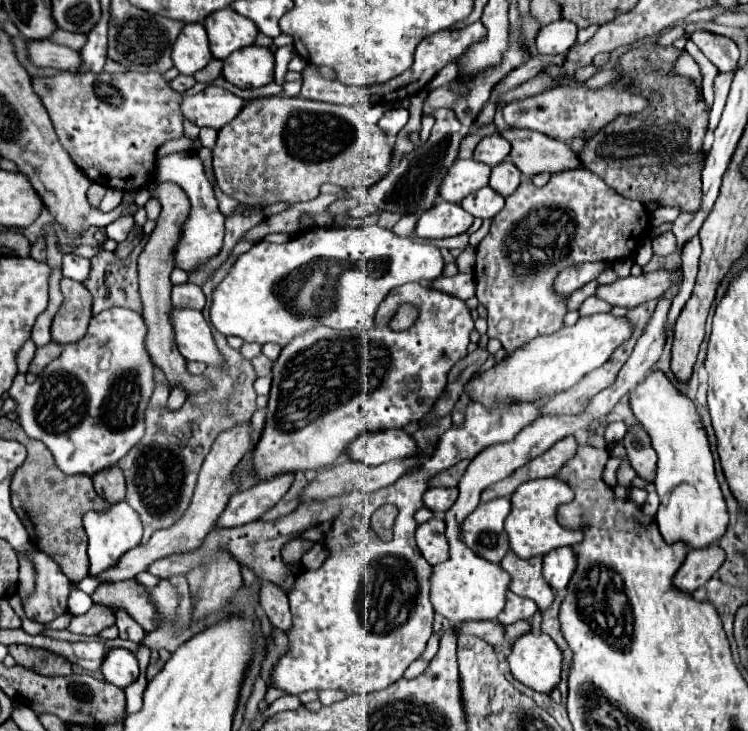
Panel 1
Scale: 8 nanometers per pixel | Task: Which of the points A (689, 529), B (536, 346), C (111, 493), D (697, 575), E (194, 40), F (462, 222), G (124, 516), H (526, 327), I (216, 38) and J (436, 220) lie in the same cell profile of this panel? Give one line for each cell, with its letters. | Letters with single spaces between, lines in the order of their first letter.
A
B
C
D
E
F J
G
H
I

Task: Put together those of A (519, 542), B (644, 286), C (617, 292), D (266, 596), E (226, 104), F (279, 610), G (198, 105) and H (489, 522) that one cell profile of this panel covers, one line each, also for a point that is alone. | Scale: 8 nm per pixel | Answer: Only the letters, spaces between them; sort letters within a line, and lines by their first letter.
A
B C
D F
E G
H

